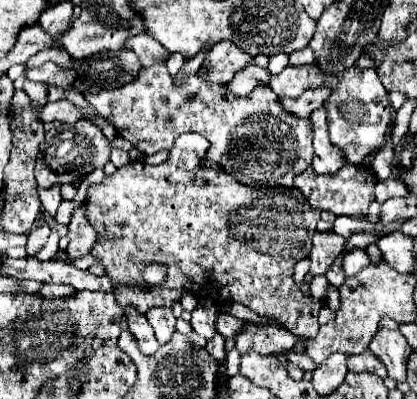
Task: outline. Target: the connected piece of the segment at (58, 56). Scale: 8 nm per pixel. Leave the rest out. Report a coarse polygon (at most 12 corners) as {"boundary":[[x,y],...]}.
{"boundary":[[43,49],[27,61],[39,67],[45,61],[71,67],[73,61],[63,49]]}

